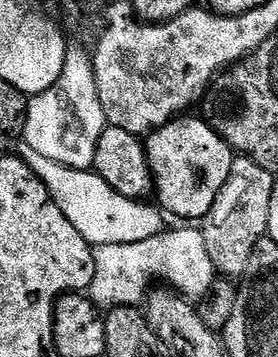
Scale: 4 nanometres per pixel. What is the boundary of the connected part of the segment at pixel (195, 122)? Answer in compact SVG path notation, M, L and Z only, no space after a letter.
M177 117L163 127L157 127L147 140L146 150L152 169L154 191L160 194L159 206L169 216L203 220L230 177L234 151L207 119L188 118Z

